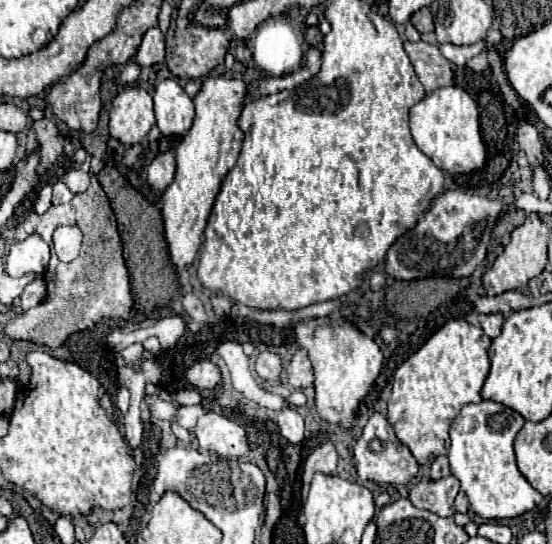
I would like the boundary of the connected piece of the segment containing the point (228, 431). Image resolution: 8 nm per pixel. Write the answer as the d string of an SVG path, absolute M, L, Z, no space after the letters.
M208 411L206 415L202 415L192 429L192 435L196 437L200 449L214 451L224 459L238 459L248 453L244 427L222 413Z

